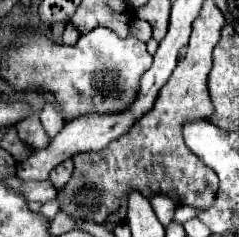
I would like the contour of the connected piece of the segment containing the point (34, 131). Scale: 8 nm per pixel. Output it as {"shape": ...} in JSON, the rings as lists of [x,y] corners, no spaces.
{"shape":[[[30,116],[30,118],[22,120],[22,122],[18,122],[16,128],[18,128],[20,138],[24,142],[32,144],[34,148],[46,148],[50,144],[50,138],[46,136],[46,132],[44,132],[38,116]]]}

